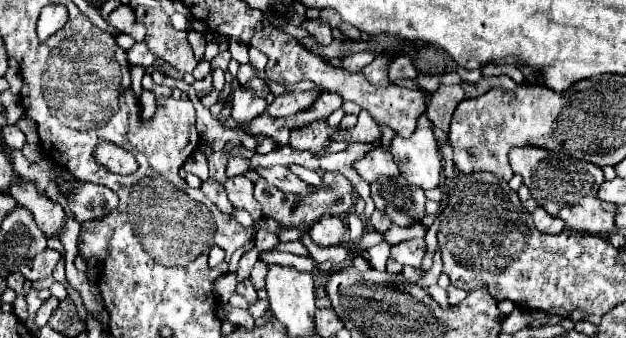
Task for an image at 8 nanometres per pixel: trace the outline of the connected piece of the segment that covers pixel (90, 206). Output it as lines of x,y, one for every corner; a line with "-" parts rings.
76,183
72,185
68,207
74,213
76,221
84,223
88,219
98,219
108,215
118,207
118,195
104,185
94,183

